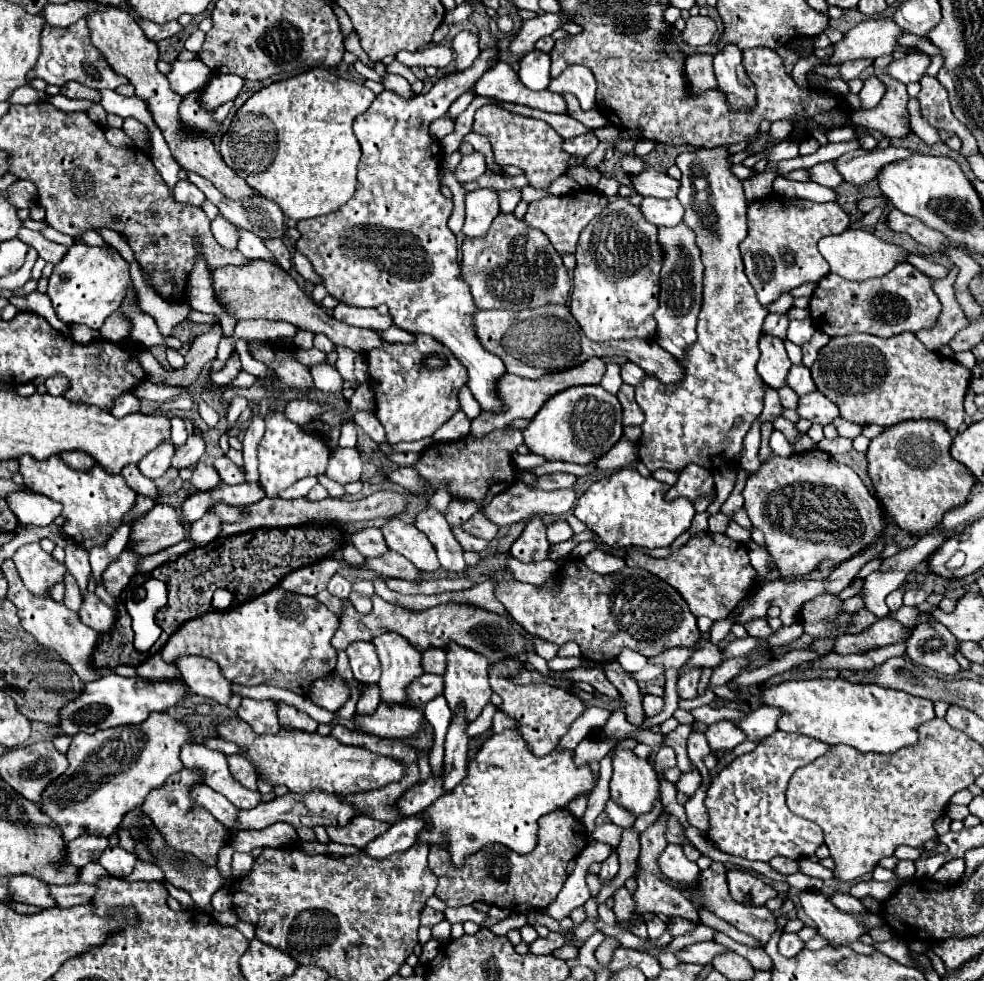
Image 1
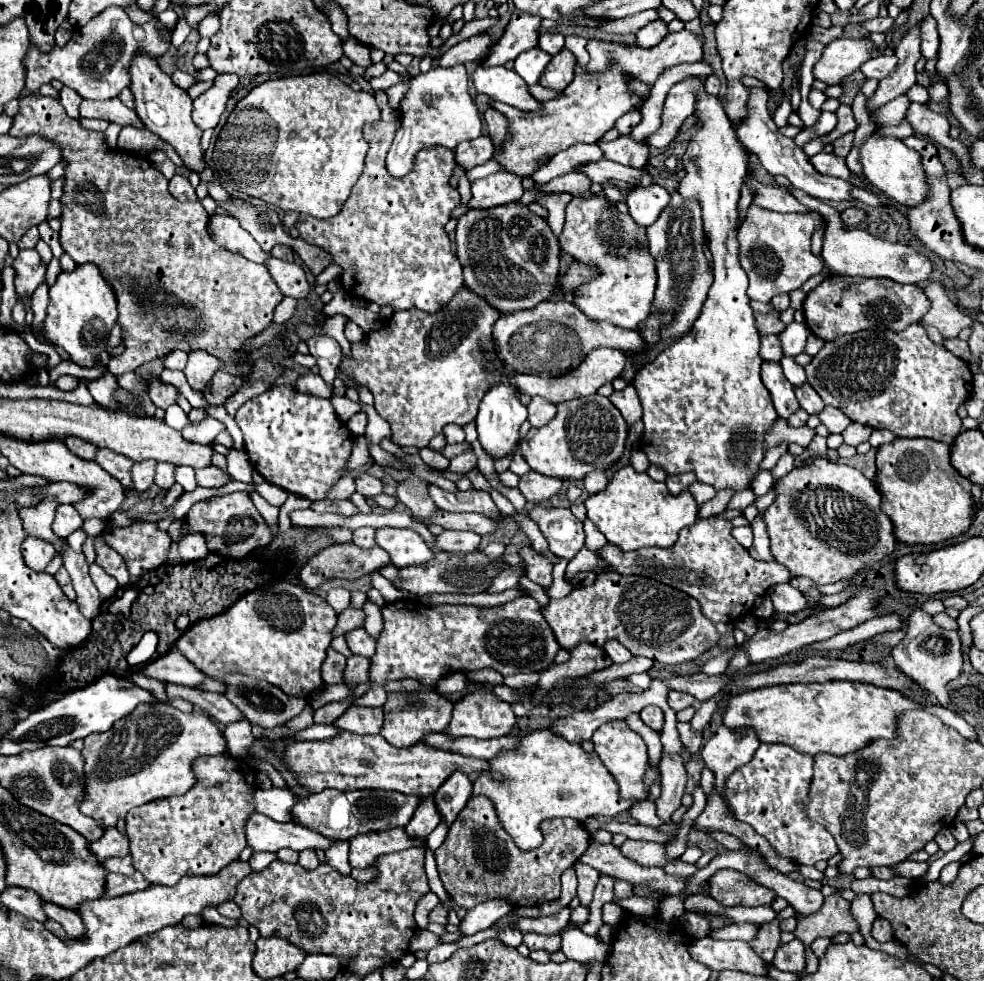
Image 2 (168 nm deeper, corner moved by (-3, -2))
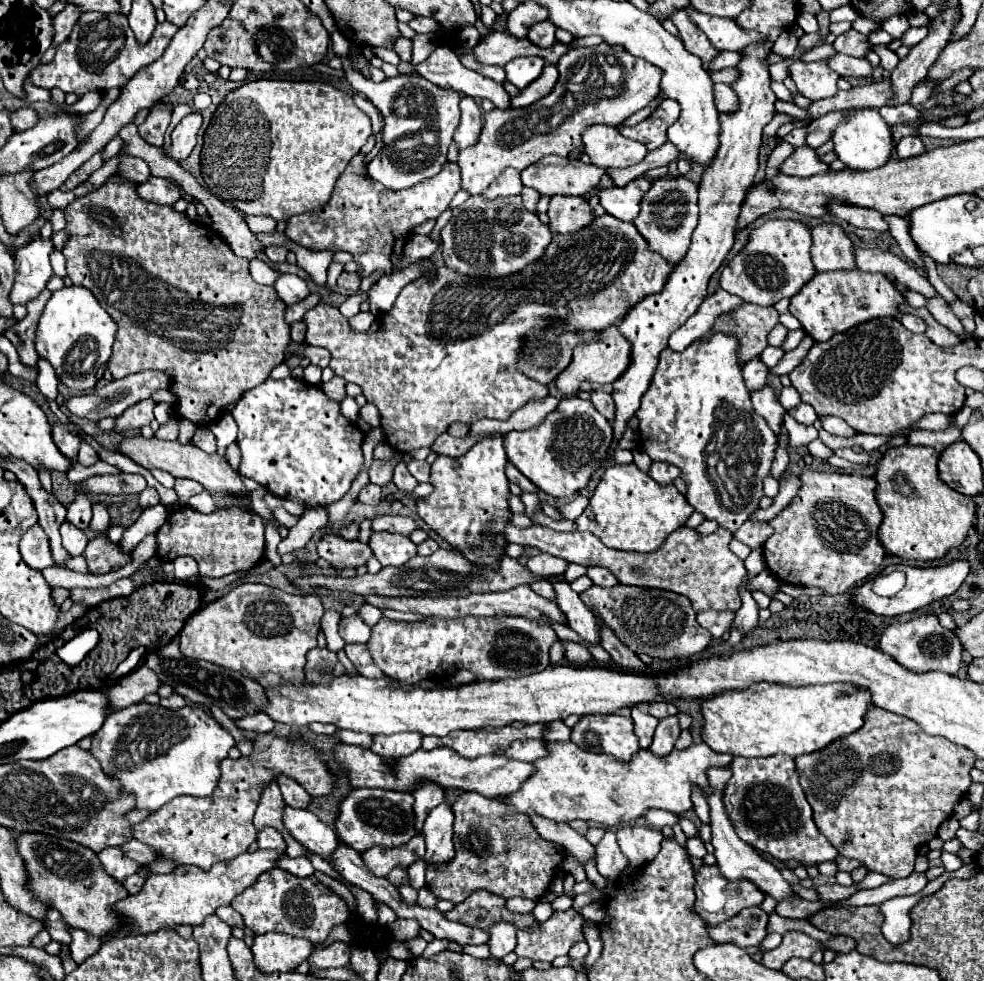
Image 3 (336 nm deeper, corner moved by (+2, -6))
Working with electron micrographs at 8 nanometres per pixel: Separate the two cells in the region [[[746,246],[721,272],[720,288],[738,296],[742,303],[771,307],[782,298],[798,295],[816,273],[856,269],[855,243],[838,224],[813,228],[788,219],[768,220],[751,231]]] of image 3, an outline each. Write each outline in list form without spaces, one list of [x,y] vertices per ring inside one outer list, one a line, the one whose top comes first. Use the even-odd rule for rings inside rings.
[[[788,219],[768,220],[751,231],[746,246],[732,258],[721,272],[720,288],[738,296],[742,303],[771,307],[782,298],[798,295],[816,271],[810,256],[810,227]]]
[[[822,223],[810,232],[810,256],[816,273],[856,269],[855,243],[841,226]]]

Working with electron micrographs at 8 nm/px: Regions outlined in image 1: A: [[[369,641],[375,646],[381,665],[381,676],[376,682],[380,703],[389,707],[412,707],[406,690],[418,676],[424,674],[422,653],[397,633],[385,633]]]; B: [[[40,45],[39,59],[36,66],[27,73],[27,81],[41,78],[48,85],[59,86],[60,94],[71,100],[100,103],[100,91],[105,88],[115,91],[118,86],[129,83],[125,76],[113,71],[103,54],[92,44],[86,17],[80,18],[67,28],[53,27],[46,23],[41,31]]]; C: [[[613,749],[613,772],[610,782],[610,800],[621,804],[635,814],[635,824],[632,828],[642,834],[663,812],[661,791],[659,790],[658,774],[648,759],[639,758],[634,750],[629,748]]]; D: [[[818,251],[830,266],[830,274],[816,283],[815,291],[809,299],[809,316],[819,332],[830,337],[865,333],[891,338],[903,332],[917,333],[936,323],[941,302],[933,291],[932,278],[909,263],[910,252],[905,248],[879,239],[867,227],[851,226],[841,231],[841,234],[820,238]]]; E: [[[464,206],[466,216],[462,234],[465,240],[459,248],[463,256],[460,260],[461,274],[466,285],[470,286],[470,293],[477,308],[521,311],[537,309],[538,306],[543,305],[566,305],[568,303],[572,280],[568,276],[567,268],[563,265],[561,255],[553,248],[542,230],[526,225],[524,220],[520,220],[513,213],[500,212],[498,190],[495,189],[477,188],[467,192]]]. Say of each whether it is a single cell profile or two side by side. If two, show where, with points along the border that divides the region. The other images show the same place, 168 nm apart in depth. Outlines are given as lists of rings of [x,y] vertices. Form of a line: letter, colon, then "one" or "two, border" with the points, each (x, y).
A: one
B: two, border (60, 87), (67, 81), (73, 80), (99, 91)
C: two, border (659, 790), (651, 810), (641, 813), (636, 817)
D: two, border (908, 262), (894, 266), (883, 275), (860, 281), (830, 273)
E: two, border (500, 212), (492, 220), (482, 236), (465, 237)

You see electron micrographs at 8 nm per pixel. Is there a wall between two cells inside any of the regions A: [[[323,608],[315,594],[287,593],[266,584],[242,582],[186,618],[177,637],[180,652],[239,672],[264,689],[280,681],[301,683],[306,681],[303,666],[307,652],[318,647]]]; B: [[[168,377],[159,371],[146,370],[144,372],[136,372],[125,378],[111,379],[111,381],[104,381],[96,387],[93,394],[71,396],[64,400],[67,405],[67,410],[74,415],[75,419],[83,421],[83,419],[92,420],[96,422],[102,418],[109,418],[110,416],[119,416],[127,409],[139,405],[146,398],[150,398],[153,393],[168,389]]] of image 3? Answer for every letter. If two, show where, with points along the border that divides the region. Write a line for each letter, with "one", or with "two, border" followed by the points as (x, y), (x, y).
A: one
B: one

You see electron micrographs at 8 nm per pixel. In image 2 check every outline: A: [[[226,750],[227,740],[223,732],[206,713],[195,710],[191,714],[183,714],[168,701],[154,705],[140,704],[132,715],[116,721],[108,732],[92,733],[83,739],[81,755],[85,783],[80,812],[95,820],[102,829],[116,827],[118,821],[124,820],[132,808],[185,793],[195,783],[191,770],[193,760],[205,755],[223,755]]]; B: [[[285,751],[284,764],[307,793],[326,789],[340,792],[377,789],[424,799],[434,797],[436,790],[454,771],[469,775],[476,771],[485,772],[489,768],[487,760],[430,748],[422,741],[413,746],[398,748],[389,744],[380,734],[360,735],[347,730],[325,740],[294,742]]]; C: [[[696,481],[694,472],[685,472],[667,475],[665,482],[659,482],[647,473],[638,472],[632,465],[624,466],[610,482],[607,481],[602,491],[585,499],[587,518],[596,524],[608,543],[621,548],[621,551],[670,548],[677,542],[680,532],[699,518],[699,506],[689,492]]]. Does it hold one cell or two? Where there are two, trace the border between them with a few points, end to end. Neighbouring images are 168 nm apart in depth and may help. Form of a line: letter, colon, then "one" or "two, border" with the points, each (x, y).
A: one
B: one
C: two, border (665, 482), (667, 489), (674, 495), (678, 495), (684, 490), (688, 491)

